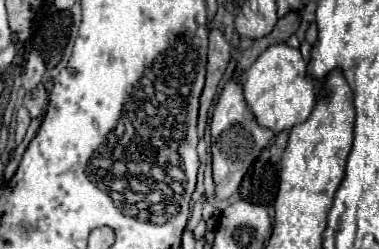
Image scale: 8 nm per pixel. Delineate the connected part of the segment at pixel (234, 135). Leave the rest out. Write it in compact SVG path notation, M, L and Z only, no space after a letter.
M236 80L226 82L226 86L218 98L218 104L214 108L214 114L212 114L210 132L212 132L212 160L214 160L212 166L214 166L216 198L226 200L228 196L232 196L238 190L244 174L248 172L252 162L260 156L260 152L270 146L274 132L268 128L262 128L256 122L256 116L246 106L242 84L238 84Z

